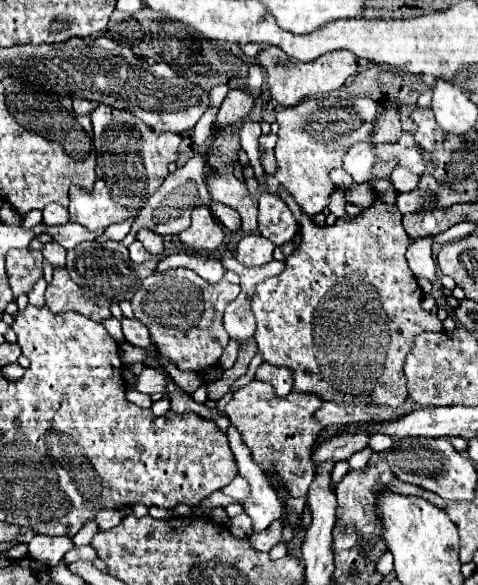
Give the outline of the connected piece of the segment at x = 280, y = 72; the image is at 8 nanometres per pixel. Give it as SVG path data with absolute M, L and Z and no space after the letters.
M270 46L266 50L260 50L256 56L256 62L260 64L262 70L266 70L270 78L270 94L272 98L282 104L282 106L294 106L302 98L322 94L322 92L332 92L344 86L344 82L356 72L356 56L348 50L338 50L338 52L328 52L312 62L296 62L296 58L288 58L284 50Z

